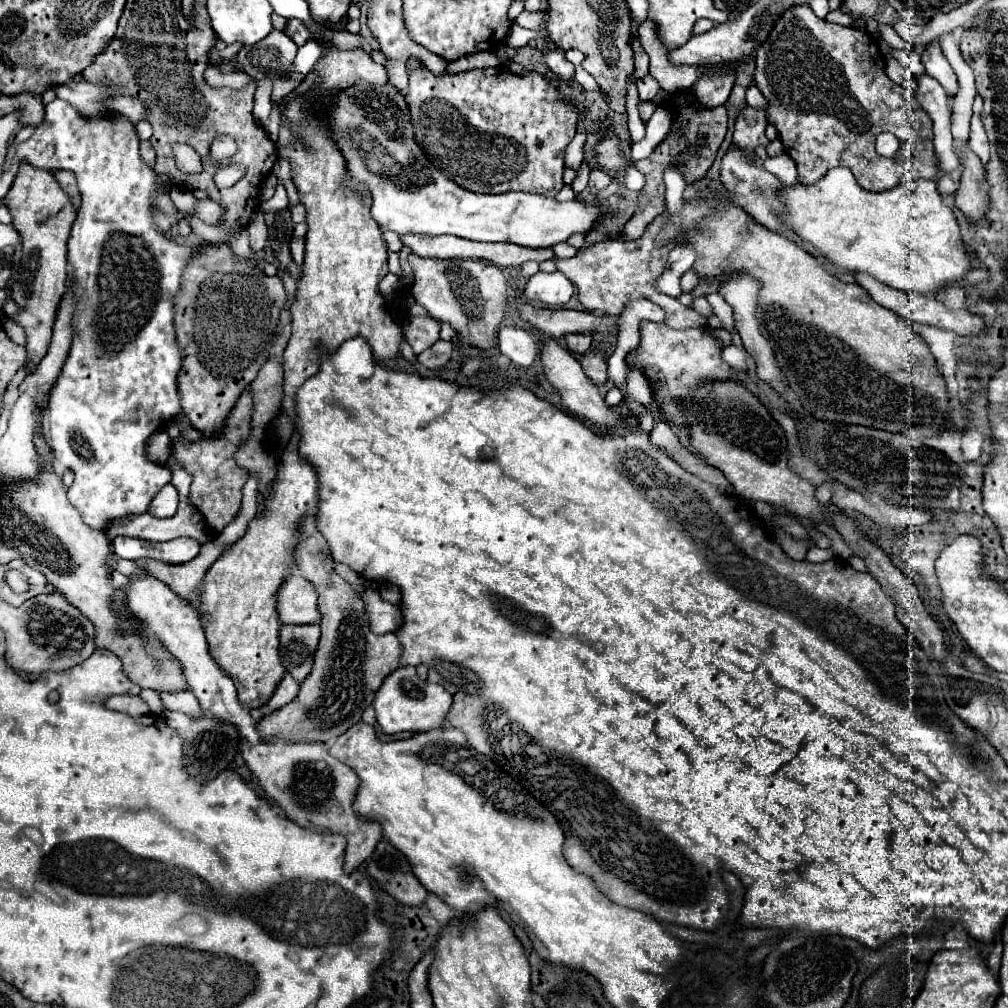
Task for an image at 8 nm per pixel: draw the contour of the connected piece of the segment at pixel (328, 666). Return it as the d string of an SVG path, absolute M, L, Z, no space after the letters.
M307 514L307 516L303 516L301 518L301 524L299 524L299 540L297 540L297 546L295 546L295 560L297 560L297 568L299 568L299 572L301 572L301 576L305 578L305 580L309 580L311 584L315 584L315 590L317 590L317 596L319 596L319 612L321 612L321 620L319 620L319 626L321 626L321 640L319 640L319 648L317 648L317 652L315 652L315 660L313 660L313 670L311 670L311 674L307 676L307 680L303 680L303 684L301 684L301 690L299 690L299 694L285 706L285 708L281 708L281 710L277 710L277 712L271 712L269 716L263 716L261 718L261 724L259 724L259 736L263 736L265 740L267 738L283 738L283 740L287 740L287 742L297 742L297 740L305 740L305 742L329 742L329 740L335 740L337 736L341 736L343 732L347 732L355 722L359 722L361 720L361 714L363 714L363 710L367 708L367 706L371 706L371 702L373 702L373 696L375 696L375 692L379 690L379 686L381 686L381 680L385 678L385 676L389 676L395 668L399 668L399 654L401 654L401 644L399 644L399 640L397 640L397 636L395 634L383 634L383 636L377 636L377 634L373 634L371 630L369 630L369 620L367 620L367 614L365 614L365 606L363 606L363 600L361 600L361 592L363 592L363 588L359 588L359 590L353 590L339 574L335 574L333 572L333 558L331 558L331 554L329 554L329 548L327 548L327 542L325 542L325 538L319 534L319 530L317 530L317 526L315 526L315 516L311 516L311 514Z

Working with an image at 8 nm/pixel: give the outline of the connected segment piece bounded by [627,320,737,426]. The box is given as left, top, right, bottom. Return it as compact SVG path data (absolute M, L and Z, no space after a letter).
M641 322L641 344L635 352L627 356L627 362L633 368L641 368L653 388L655 398L659 400L661 410L667 414L669 422L677 426L685 426L685 418L679 414L677 400L689 400L693 394L693 388L703 384L705 380L729 380L737 378L735 372L721 360L721 342L711 336L707 328L689 328L689 330L673 330L665 324L657 322Z

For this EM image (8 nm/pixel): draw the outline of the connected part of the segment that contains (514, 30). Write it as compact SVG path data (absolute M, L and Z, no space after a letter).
M513 22L505 43L509 47L519 48L526 46L531 39L536 39L537 35L536 31L523 29L516 22Z

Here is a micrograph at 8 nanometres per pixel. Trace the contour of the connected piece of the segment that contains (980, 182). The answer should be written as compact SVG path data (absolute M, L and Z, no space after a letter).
M963 146L959 156L961 166L961 188L955 194L955 206L973 222L983 218L987 214L987 182L985 182L985 168L979 160L979 156L969 148Z

